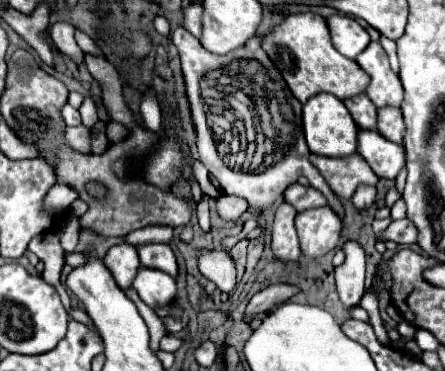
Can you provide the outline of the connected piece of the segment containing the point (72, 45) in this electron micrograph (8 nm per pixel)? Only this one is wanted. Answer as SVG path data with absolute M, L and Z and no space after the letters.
M54 23L50 29L50 37L60 53L64 53L78 67L84 63L84 53L74 39L74 27L68 23Z

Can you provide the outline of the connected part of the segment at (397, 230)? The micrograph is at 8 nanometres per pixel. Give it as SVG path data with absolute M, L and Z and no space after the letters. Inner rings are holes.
M400 219L400 221L392 221L388 225L388 229L376 237L376 241L394 241L394 243L416 243L416 227L412 223L408 223L408 219Z

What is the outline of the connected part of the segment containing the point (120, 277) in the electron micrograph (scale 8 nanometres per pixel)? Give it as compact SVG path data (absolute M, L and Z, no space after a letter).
M120 243L114 245L106 251L104 255L104 265L108 267L108 271L112 273L114 281L120 287L130 287L132 285L132 277L136 277L136 271L140 267L140 259L136 253L134 245L128 243Z

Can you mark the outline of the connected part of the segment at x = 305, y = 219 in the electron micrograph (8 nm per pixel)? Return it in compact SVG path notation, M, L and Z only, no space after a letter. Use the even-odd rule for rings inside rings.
M326 205L298 213L296 229L302 253L308 257L320 257L338 245L342 221L336 211Z

